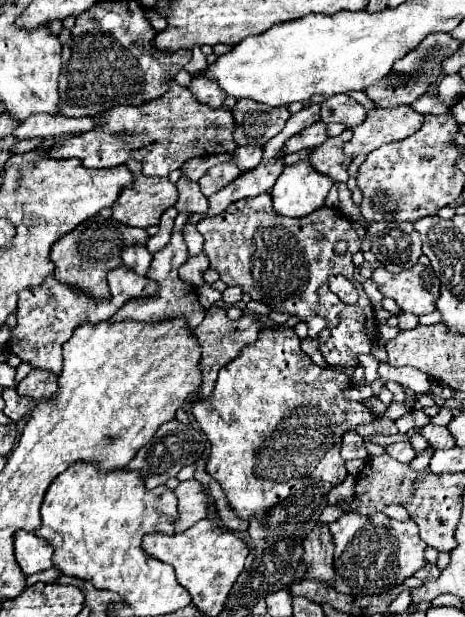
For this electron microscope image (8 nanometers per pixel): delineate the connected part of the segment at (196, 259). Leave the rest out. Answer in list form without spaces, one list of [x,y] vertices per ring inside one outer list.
[[[199,254],[199,256],[191,256],[181,268],[179,268],[179,276],[183,278],[183,282],[191,284],[193,288],[199,288],[205,284],[203,280],[203,272],[209,268],[207,256]]]

